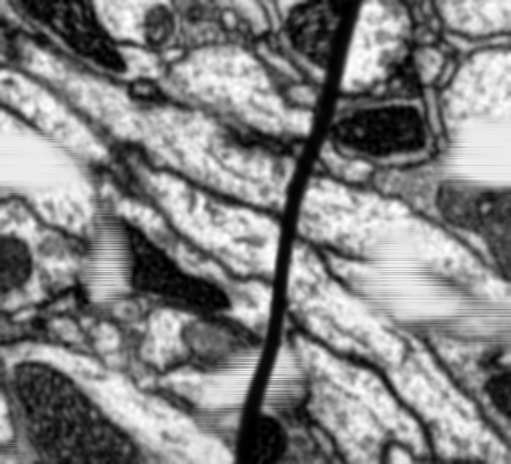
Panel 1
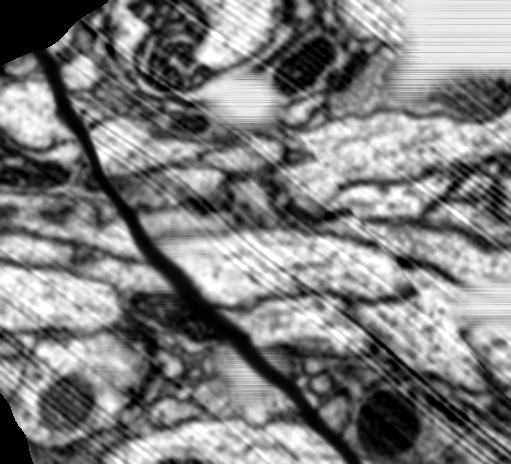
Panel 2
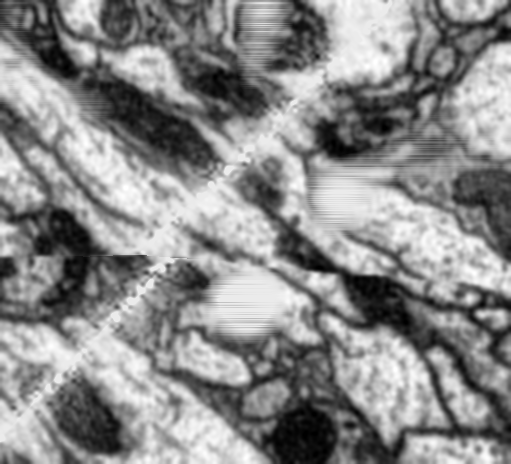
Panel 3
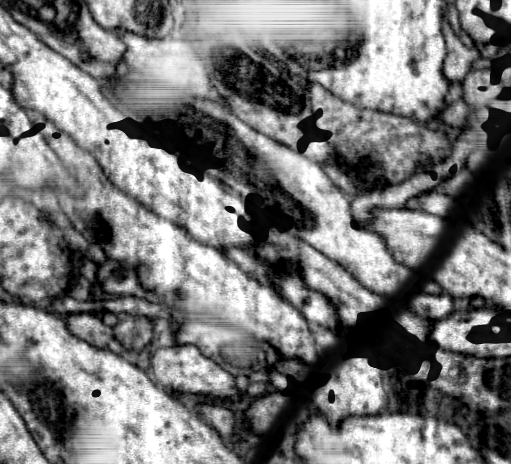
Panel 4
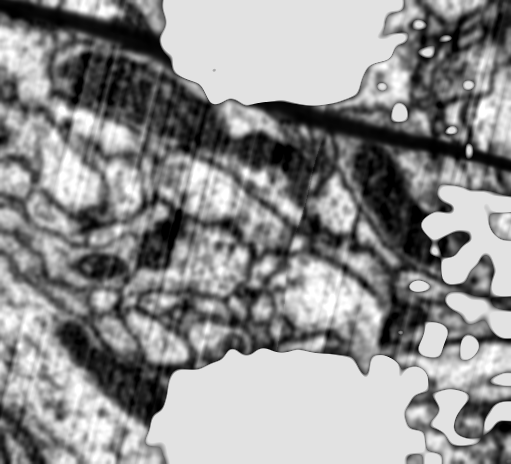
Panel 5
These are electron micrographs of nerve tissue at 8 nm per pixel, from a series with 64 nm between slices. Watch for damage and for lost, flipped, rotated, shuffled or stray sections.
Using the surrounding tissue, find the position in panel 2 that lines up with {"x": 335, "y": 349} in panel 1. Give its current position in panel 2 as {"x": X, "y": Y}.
{"x": 407, "y": 300}

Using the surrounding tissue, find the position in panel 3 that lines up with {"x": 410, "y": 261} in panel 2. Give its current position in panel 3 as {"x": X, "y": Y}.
{"x": 409, "y": 348}

